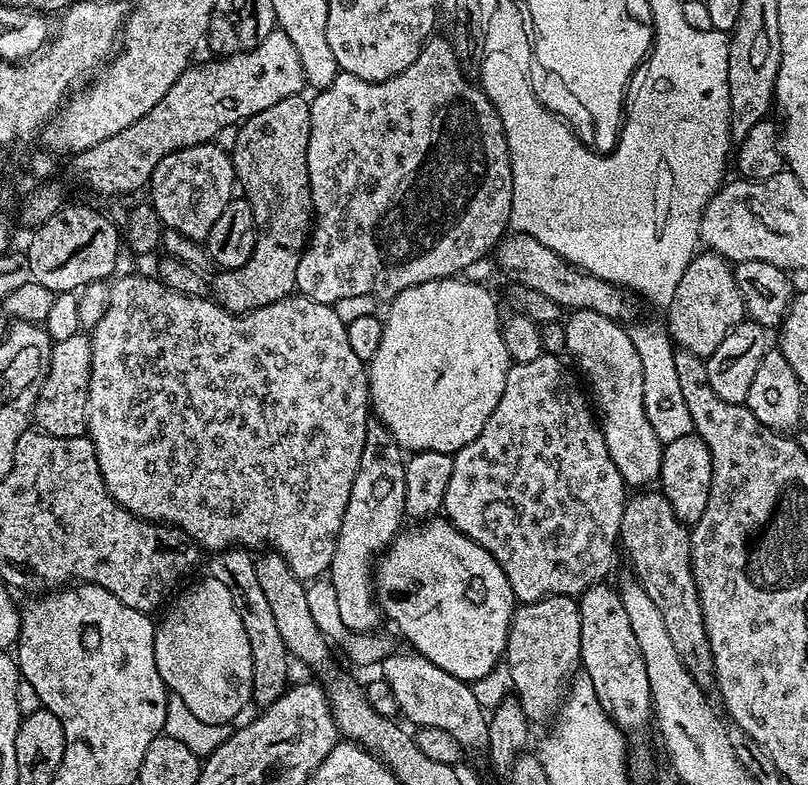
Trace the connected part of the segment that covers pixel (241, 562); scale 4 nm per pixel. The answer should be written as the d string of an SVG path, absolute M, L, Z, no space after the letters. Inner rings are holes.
M237 546L225 548L222 552L211 553L210 559L212 561L208 564L207 575L211 579L222 582L222 586L230 590L230 598L234 598L234 610L238 610L238 618L242 618L246 638L250 638L252 700L260 703L260 706L272 704L290 687L290 681L288 681L290 657L286 650L286 642L282 642L282 634L278 634L278 625L274 623L274 613L262 594L262 586L258 586L258 570L253 553L247 547Z

